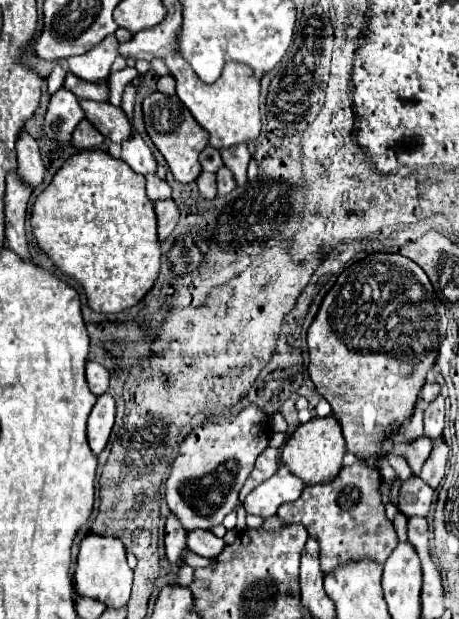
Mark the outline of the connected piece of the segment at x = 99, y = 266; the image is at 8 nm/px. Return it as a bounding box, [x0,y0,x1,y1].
[31,149,159,313]

